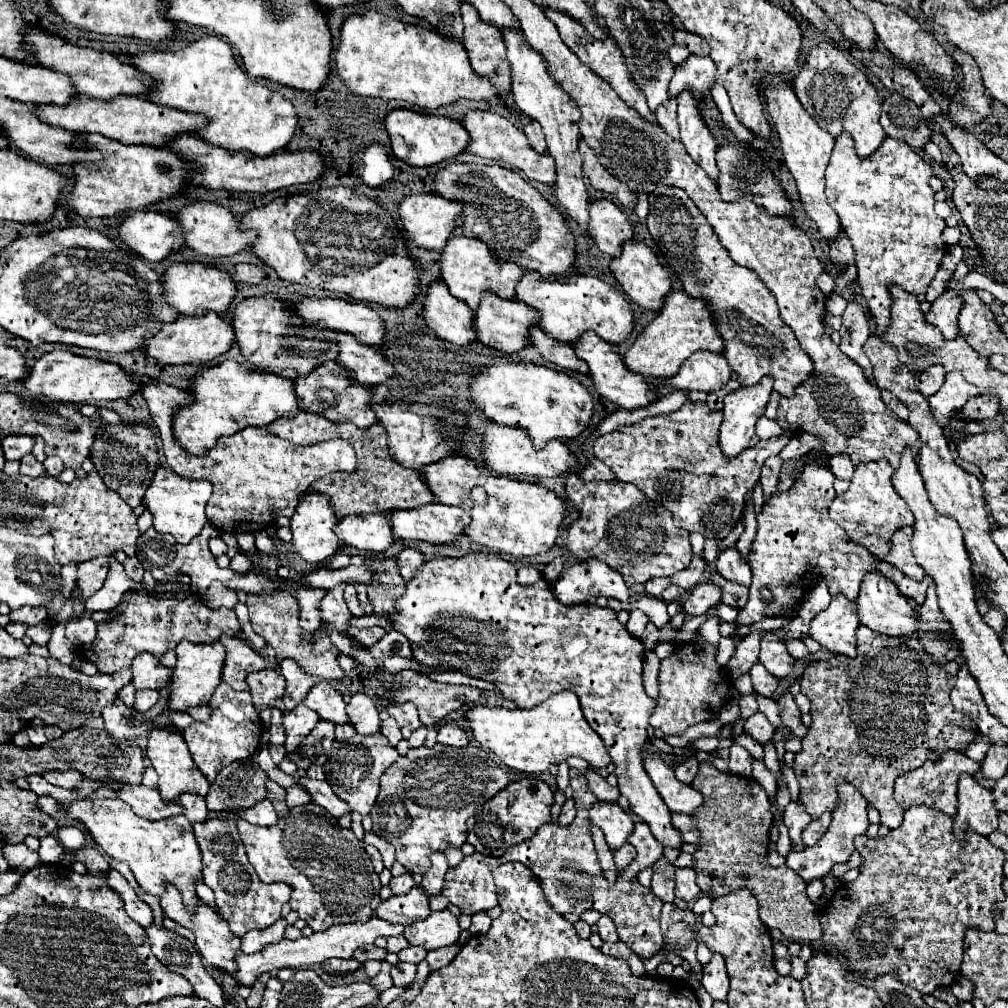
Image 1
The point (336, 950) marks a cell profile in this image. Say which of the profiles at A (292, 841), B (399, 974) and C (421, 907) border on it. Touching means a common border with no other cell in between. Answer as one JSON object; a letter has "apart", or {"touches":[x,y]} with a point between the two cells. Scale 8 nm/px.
{"A":{"touches":[344,922]},"B":"apart","C":{"touches":[388,920]}}

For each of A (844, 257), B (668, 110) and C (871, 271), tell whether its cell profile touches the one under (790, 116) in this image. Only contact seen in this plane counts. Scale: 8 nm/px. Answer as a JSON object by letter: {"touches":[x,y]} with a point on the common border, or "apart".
{"A":{"touches":[837,238]},"B":"apart","C":{"touches":[825,188]}}

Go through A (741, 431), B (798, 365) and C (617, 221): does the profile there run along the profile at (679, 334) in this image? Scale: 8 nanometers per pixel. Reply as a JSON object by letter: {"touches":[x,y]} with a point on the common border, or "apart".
{"A":"apart","B":{"touches":[710,316]},"C":"apart"}

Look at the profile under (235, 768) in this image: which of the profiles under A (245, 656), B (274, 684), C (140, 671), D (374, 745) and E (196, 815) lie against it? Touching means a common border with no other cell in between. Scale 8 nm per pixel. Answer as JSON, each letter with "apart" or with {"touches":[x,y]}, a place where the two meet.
{"A":"apart","B":"apart","C":"apart","D":"apart","E":{"touches":[206,805]}}

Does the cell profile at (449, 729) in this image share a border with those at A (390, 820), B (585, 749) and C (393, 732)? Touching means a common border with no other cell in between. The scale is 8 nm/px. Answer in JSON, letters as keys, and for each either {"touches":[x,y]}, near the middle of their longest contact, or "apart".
{"A":{"touches":[452,745]},"B":{"touches":[469,732]},"C":"apart"}

